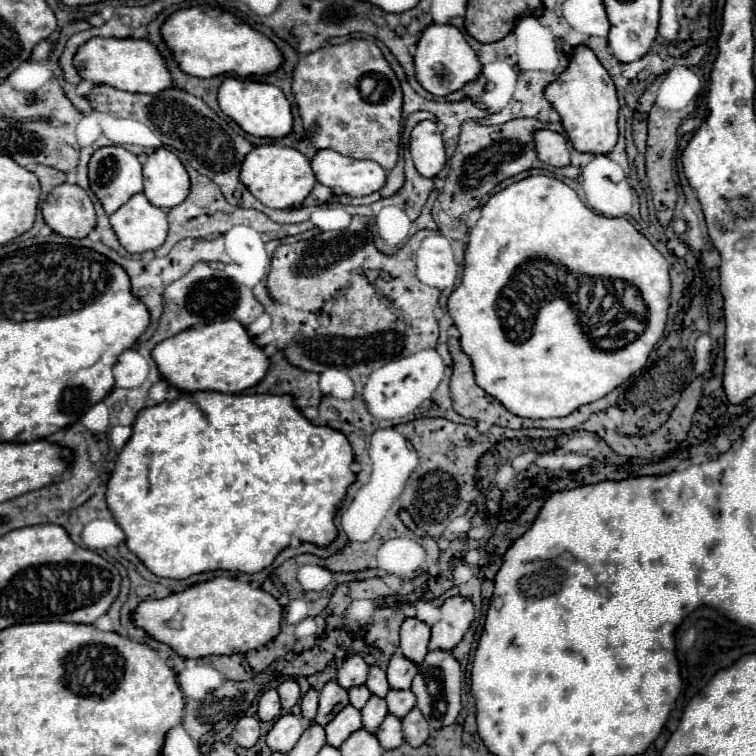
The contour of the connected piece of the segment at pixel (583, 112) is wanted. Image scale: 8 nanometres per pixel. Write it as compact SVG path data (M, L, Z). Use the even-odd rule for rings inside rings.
M575 46L571 50L571 60L567 68L547 84L545 98L561 116L561 124L565 128L567 138L579 152L591 154L607 154L617 144L617 116L619 116L619 102L615 94L615 84L609 78L607 70L601 66L597 56L587 46Z

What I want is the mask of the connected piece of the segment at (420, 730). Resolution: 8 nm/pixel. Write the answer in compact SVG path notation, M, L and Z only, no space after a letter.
M417 706L401 722L403 722L403 736L411 746L421 746L429 738L429 724Z

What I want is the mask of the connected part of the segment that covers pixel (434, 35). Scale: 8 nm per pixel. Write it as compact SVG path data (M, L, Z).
M431 24L423 30L415 50L415 76L417 82L433 96L447 96L459 90L465 82L475 80L481 74L477 54L467 44L465 36L451 24Z

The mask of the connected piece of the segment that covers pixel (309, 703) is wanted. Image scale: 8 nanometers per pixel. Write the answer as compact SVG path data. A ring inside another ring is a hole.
M309 690L303 698L301 698L301 714L303 718L315 718L317 714L317 704L319 704L319 692L317 690Z

